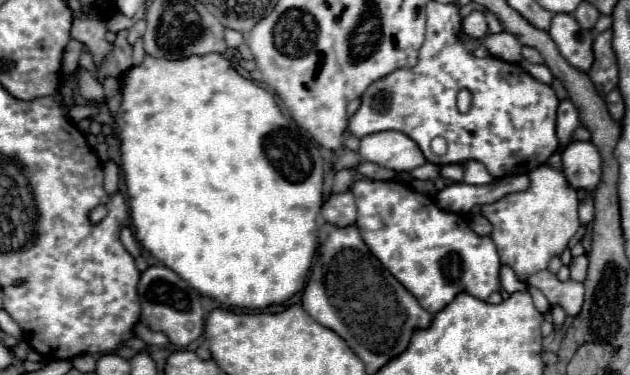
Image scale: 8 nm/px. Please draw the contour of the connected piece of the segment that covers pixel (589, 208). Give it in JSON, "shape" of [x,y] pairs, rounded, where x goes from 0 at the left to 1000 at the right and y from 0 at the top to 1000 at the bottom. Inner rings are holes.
{"shape":[[[932,520],[919,547],[919,584],[925,600],[935,600],[941,589],[941,525]]]}

